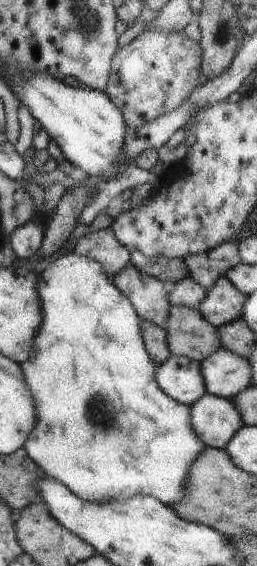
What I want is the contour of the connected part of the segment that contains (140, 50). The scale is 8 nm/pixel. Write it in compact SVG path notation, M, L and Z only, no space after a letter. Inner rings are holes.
M150 29L122 47L113 61L108 95L125 115L129 128L138 128L156 121L182 107L200 86L204 51L186 31L164 33Z

